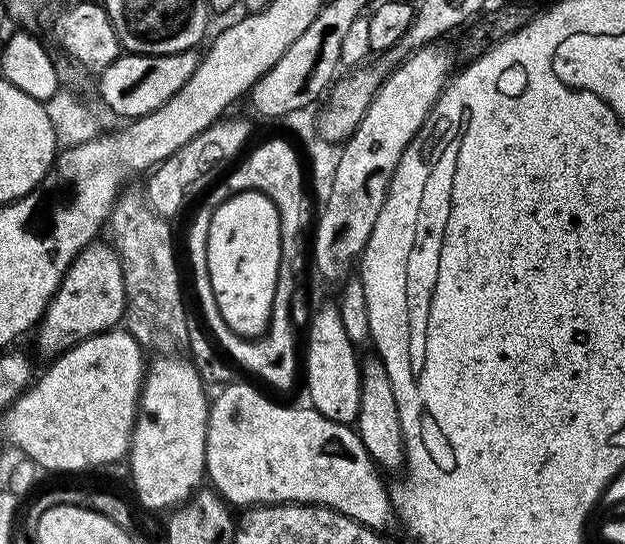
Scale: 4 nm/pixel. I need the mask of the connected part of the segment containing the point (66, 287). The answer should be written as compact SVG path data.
M91 243L85 249L81 249L78 258L68 267L60 287L55 291L50 306L42 314L42 320L37 326L38 349L47 359L54 359L67 349L79 344L90 336L99 336L101 333L113 330L125 315L125 287L124 275L121 273L121 260L118 254L109 244L98 245Z

